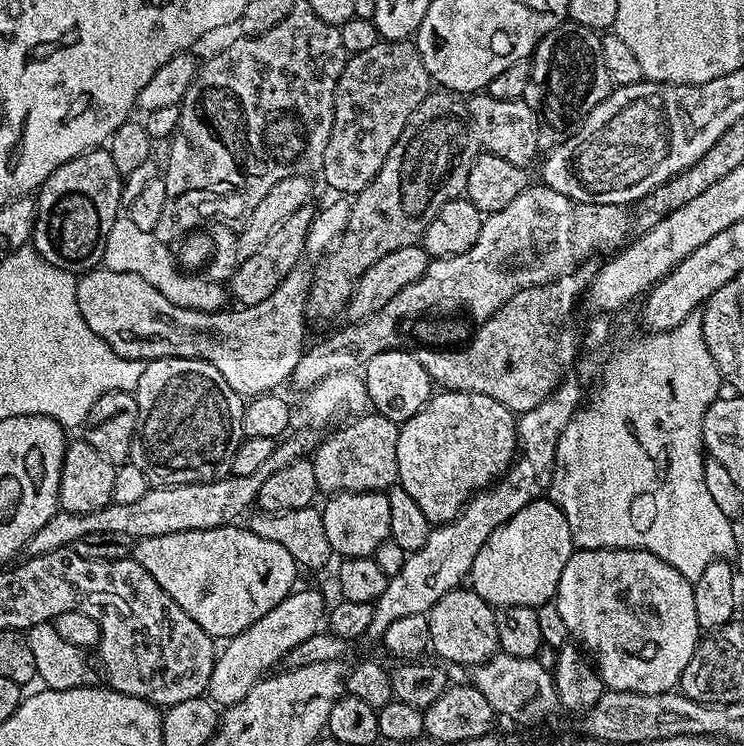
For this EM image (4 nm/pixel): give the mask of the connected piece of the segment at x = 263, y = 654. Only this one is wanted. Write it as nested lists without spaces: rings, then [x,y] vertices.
[[[304,588],[301,592],[289,592],[285,600],[270,610],[270,614],[262,614],[258,622],[225,643],[228,645],[222,648],[214,662],[207,695],[220,706],[242,702],[242,698],[250,694],[257,680],[269,673],[279,660],[283,661],[300,643],[306,643],[308,638],[319,633],[325,620],[326,604],[324,608],[324,596],[318,589]]]

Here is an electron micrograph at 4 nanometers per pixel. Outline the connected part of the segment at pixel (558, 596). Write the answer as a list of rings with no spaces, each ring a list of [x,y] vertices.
[[[641,548],[573,551],[572,560],[566,562],[566,570],[558,578],[554,602],[569,637],[587,649],[605,689],[614,692],[673,691],[702,635],[695,614],[693,581]]]

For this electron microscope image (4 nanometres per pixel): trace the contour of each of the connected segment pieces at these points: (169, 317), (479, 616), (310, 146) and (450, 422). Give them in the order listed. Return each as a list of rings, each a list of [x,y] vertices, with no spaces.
[[[298,266],[286,274],[286,278],[262,302],[249,308],[240,306],[237,312],[221,310],[218,312],[199,312],[182,306],[174,306],[170,298],[158,294],[146,278],[138,274],[115,272],[106,267],[99,267],[91,272],[83,273],[77,279],[78,310],[82,310],[82,318],[86,318],[86,326],[105,340],[122,358],[150,361],[173,356],[174,358],[194,358],[205,360],[230,382],[230,390],[234,390],[242,398],[262,396],[266,392],[276,392],[279,384],[287,385],[294,374],[294,366],[298,366],[298,358],[302,358],[306,347],[304,340],[304,320],[308,305],[308,291],[312,285],[311,271]]]
[[[461,586],[450,590],[450,594],[442,594],[426,615],[430,626],[428,643],[431,651],[441,656],[441,661],[475,666],[497,655],[500,643],[498,630],[494,627],[496,614],[493,605],[485,602],[471,587]]]
[[[298,2],[274,30],[266,30],[261,36],[241,35],[239,39],[201,63],[200,73],[178,106],[178,126],[167,145],[168,165],[162,168],[166,202],[155,230],[156,239],[169,246],[209,222],[247,217],[282,178],[311,177],[312,172],[319,173],[324,167],[334,90],[349,57],[339,27],[322,22],[307,2]]]
[[[447,390],[437,391],[428,399],[426,406],[422,406],[422,410],[418,410],[418,414],[414,414],[414,418],[410,418],[406,423],[400,425],[400,433],[398,434],[398,474],[396,475],[399,487],[404,488],[406,494],[410,494],[410,498],[414,498],[414,502],[418,502],[419,508],[422,509],[422,514],[426,514],[429,524],[437,526],[451,522],[463,511],[464,505],[477,492],[481,492],[495,484],[505,473],[508,466],[516,460],[518,456],[516,426],[517,417],[512,411],[506,406],[502,406],[502,402],[494,402],[494,398],[486,398],[486,394],[449,392]]]

